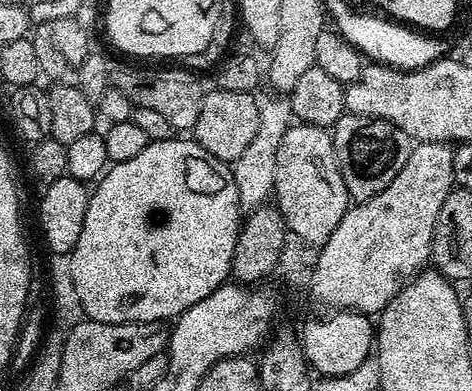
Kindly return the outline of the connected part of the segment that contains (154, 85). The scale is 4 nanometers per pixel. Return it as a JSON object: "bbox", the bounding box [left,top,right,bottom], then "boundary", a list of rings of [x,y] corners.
{"bbox":[109,63,207,130],"boundary":[[[136,63],[109,65],[109,82],[112,87],[123,90],[127,98],[131,98],[134,106],[156,110],[163,114],[167,122],[171,122],[174,130],[192,130],[195,118],[199,118],[199,109],[203,107],[203,98],[207,91],[206,85],[201,85],[202,77],[196,72],[189,71],[184,66],[178,68],[136,68]]]}

